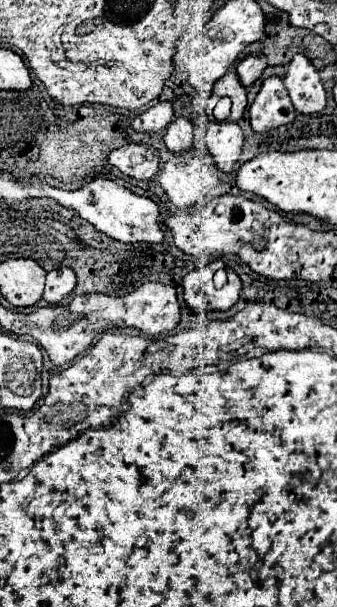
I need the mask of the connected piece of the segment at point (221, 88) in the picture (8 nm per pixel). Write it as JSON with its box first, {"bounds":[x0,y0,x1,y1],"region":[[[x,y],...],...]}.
{"bounds":[207,71,247,121],"region":[[[227,71],[215,85],[213,85],[213,93],[207,101],[207,113],[209,113],[209,119],[213,119],[213,107],[217,105],[217,101],[221,97],[231,97],[233,101],[233,107],[231,107],[231,115],[229,119],[231,121],[237,121],[243,111],[245,111],[245,105],[247,105],[247,89],[243,87],[243,83],[239,81],[237,73],[235,71]]]}

